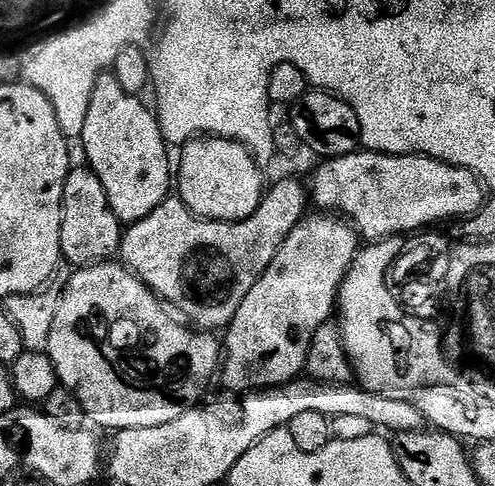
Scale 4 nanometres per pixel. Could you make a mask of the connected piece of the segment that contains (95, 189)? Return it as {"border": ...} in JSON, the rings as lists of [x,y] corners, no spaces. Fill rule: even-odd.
{"border":[[[73,167],[68,171],[66,187],[62,195],[62,235],[60,236],[60,255],[72,267],[99,265],[113,260],[120,252],[122,223],[110,207],[106,187],[91,168]]]}

